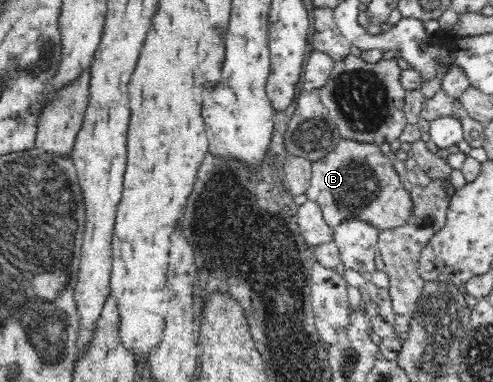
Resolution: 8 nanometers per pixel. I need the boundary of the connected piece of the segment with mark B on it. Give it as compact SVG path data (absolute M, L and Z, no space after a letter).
M342 137L326 157L311 162L306 195L320 204L325 221L333 229L352 217L368 221L381 231L400 227L409 219L413 206L412 198L380 145Z

